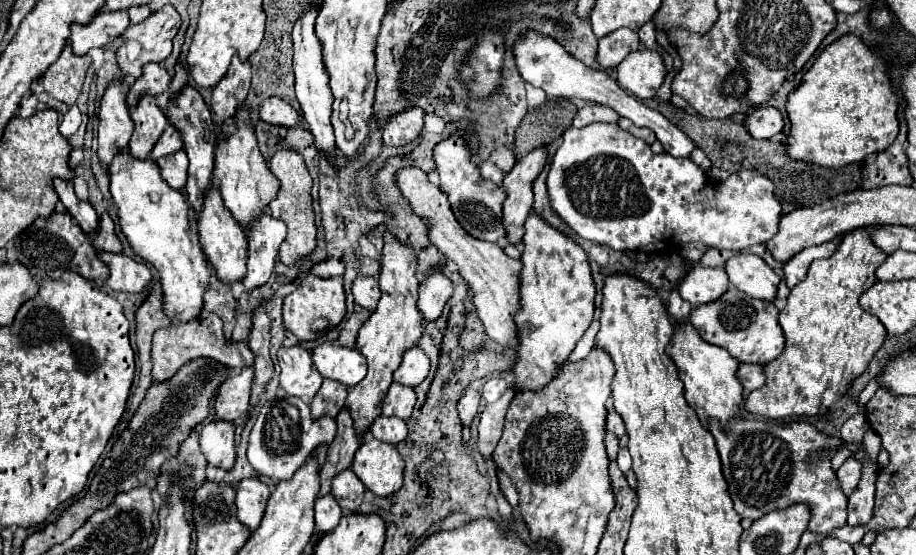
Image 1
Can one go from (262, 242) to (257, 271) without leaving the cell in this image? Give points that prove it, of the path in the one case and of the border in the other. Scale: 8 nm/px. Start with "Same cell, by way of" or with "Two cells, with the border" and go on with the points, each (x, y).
Same cell, by way of (254, 255)

